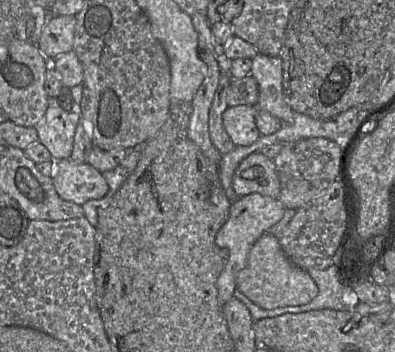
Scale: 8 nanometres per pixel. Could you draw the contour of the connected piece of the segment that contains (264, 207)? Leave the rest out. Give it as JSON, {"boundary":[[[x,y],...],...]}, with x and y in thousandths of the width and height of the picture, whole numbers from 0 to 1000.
{"boundary":[[[653,548],[587,571],[577,619],[544,673],[547,696],[572,707],[580,724],[577,744],[549,795],[552,855],[559,872],[592,844],[597,790],[625,750],[630,713],[663,668],[711,625],[722,597],[724,591],[701,563]]]}

